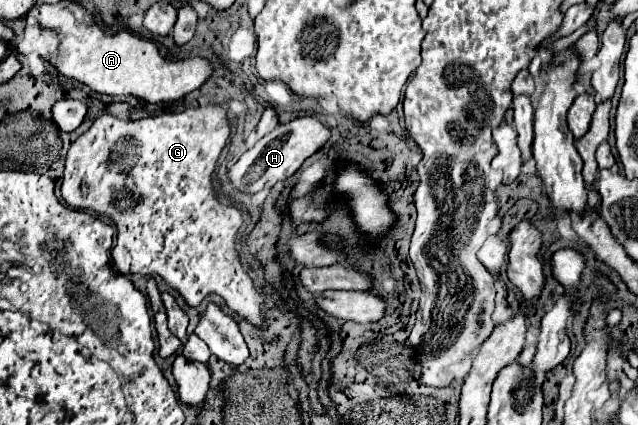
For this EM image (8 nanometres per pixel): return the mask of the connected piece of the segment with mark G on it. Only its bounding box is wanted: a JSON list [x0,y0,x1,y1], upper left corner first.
[60,105,264,327]

